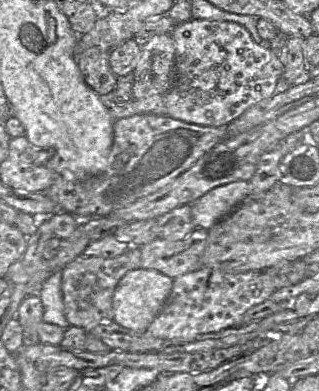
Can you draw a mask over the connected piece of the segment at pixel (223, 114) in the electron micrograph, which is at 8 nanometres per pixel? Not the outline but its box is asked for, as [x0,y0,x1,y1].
[164,19,291,126]

